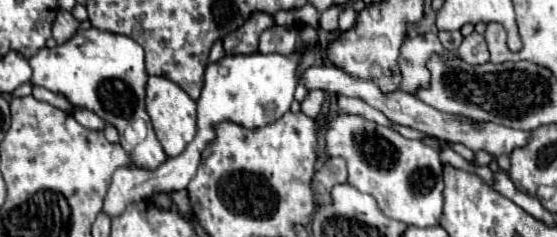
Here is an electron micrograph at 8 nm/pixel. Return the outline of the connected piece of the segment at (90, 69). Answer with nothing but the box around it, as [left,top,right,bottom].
[32,27,166,169]

